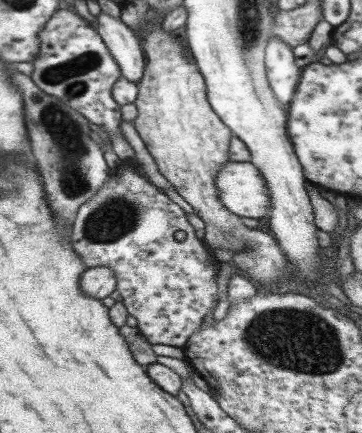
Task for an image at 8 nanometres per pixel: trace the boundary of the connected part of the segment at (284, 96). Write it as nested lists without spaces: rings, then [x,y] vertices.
[[[270,38],[265,55],[270,86],[280,102],[289,103],[301,77],[301,67],[295,63],[293,48],[282,39]]]

